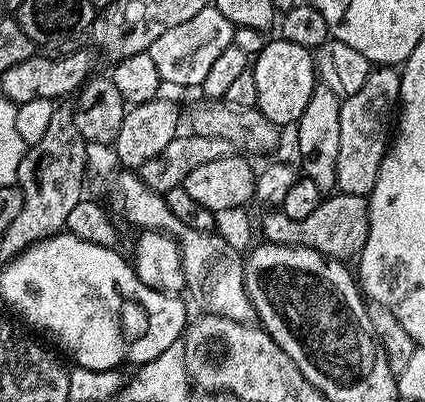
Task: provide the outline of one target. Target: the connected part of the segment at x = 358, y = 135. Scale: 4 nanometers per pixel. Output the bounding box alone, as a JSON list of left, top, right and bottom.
[337,67,401,197]

